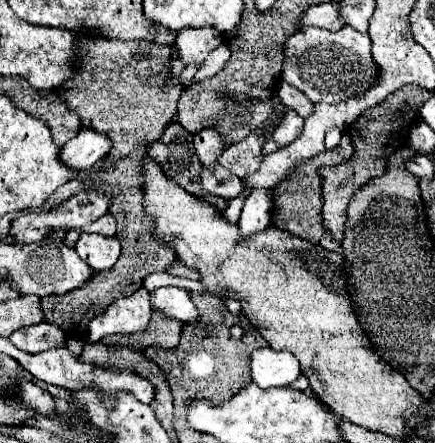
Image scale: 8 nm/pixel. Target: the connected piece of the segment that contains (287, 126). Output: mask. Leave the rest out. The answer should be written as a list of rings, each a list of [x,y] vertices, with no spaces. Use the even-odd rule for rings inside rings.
[[[285,106],[285,117],[281,120],[281,124],[277,126],[277,130],[275,130],[275,134],[273,134],[273,140],[275,140],[279,146],[291,144],[295,138],[301,136],[303,124],[305,124],[305,118],[301,118],[293,108]]]

